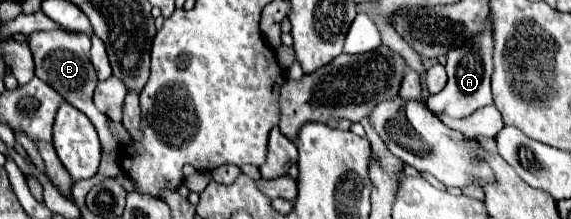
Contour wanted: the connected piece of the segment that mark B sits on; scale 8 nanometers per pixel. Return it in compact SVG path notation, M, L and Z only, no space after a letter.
M54 29L54 31L46 31L46 33L32 33L28 37L28 41L30 41L32 55L34 55L36 75L44 83L52 85L70 105L74 105L78 111L82 111L92 121L92 125L98 131L104 155L110 155L110 153L118 151L118 141L114 139L114 135L110 131L108 117L98 113L98 109L94 107L94 101L92 101L92 93L96 89L98 77L96 77L96 71L90 63L90 37L88 35L66 33L64 29Z

